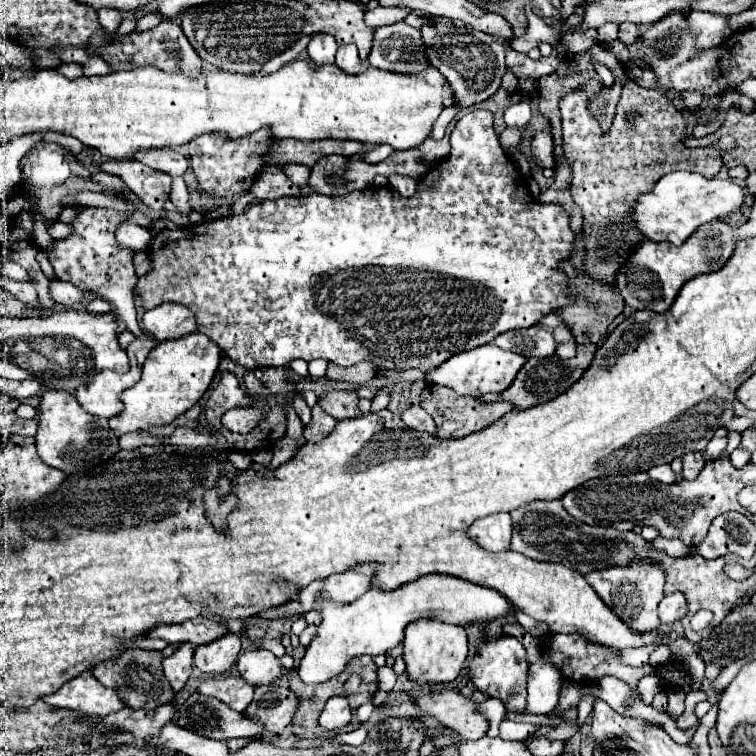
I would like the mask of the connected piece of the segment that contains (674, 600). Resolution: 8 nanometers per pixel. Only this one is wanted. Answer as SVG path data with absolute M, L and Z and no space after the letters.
M682 592L666 594L662 602L658 604L658 616L662 624L672 624L674 620L682 618L686 614L686 598Z

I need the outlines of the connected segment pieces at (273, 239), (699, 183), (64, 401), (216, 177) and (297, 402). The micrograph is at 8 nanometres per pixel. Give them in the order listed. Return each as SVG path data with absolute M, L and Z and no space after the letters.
M472 110L464 118L460 118L450 134L452 152L448 158L438 162L430 172L420 178L420 194L416 198L400 198L392 186L372 186L366 190L354 190L346 196L322 196L322 194L308 194L308 196L284 196L278 200L266 200L252 204L242 214L226 216L210 222L198 222L196 226L186 228L164 228L160 230L150 246L150 272L138 278L136 284L136 300L148 310L160 306L162 302L176 302L194 314L196 326L202 334L212 338L224 354L234 360L236 364L252 368L270 368L278 366L284 368L292 360L302 358L306 362L314 358L324 358L338 366L352 366L360 360L370 360L380 370L408 370L418 368L422 372L436 370L442 362L452 358L454 354L478 348L482 344L490 344L496 336L534 326L542 316L566 306L568 298L568 284L566 274L558 270L558 262L570 258L574 250L576 236L568 226L568 216L556 204L538 204L530 192L526 190L524 174L520 172L518 164L504 152L498 136L492 130L492 112L488 110Z
M670 172L662 176L656 186L642 194L634 206L636 228L650 240L668 240L680 246L692 232L714 218L724 218L744 206L744 188L730 178L706 178L696 172Z
M48 390L40 402L40 426L36 432L36 450L44 464L66 474L84 472L110 460L118 450L118 436L110 430L108 420L92 416L80 408L72 392Z
M264 130L250 134L248 138L238 138L236 142L224 142L224 138L220 138L218 134L204 134L204 138L192 140L192 144L188 144L188 150L192 156L192 170L198 184L208 194L224 198L228 198L228 194L234 196L246 192L252 186L256 174L266 164L262 160L262 154L264 150L268 150L268 142L270 138L264 138Z
M296 396L296 398L294 398L294 410L296 410L296 414L300 416L300 420L308 426L308 424L310 424L310 408L308 408L308 404L304 402L302 396Z

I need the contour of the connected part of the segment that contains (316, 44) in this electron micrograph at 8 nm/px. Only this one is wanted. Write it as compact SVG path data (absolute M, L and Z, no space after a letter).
M314 34L308 44L308 56L316 66L334 64L334 56L338 52L338 42L332 34Z

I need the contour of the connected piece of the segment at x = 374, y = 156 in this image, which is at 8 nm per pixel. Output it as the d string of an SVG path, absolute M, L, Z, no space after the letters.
M380 144L380 146L374 146L374 148L370 148L366 154L364 154L364 160L366 162L370 162L370 164L376 164L376 162L382 162L382 160L386 160L390 154L394 154L396 150L392 148L392 146L388 146L388 144Z

